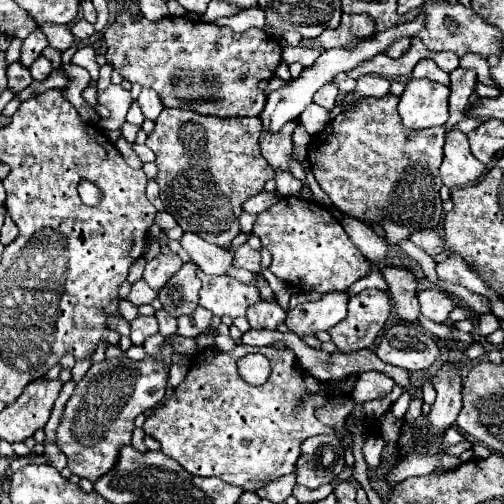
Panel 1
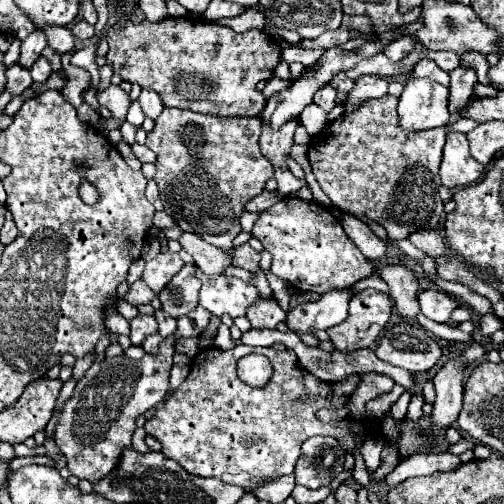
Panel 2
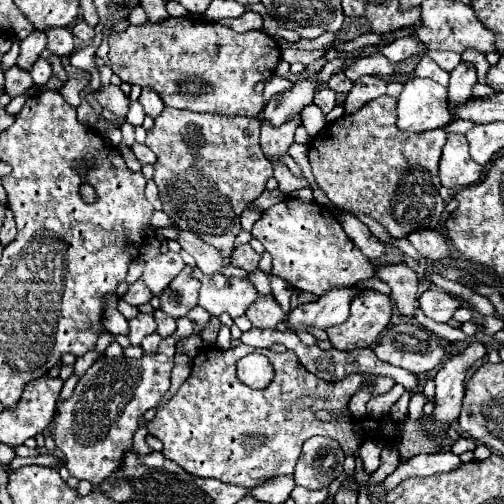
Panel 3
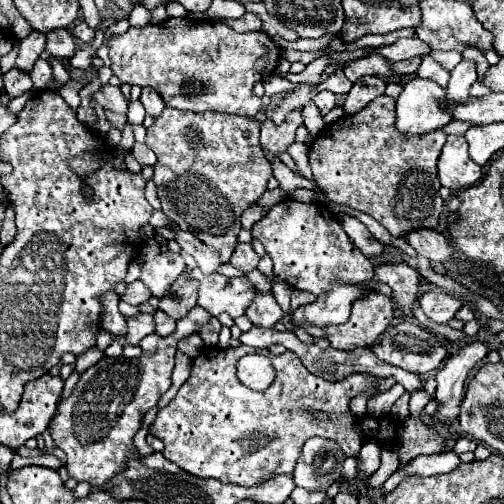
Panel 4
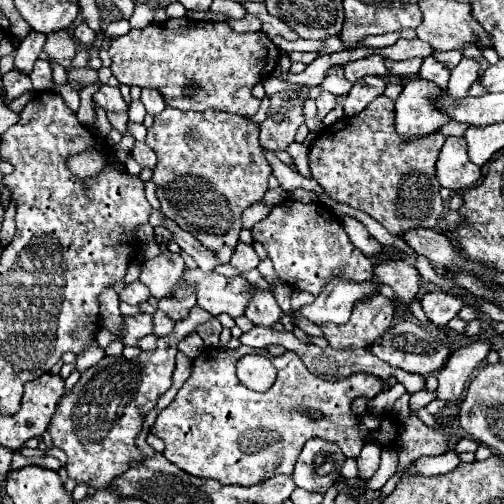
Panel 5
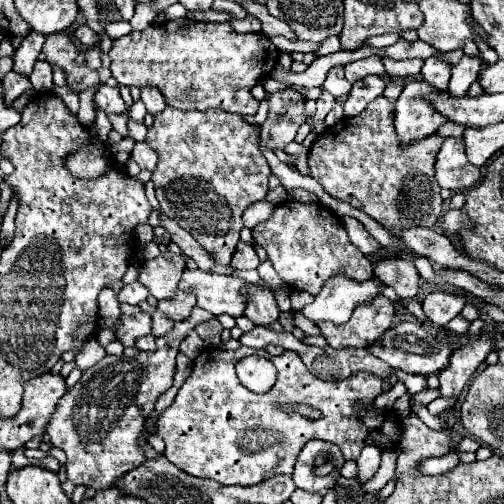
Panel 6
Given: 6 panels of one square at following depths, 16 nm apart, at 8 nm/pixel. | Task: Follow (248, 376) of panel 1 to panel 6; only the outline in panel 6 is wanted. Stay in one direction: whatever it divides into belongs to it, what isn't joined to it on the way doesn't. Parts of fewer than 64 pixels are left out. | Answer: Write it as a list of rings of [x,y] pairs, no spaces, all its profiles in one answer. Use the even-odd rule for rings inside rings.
[[[246,356],[238,362],[240,382],[254,392],[268,392],[276,382],[276,368],[264,356]]]

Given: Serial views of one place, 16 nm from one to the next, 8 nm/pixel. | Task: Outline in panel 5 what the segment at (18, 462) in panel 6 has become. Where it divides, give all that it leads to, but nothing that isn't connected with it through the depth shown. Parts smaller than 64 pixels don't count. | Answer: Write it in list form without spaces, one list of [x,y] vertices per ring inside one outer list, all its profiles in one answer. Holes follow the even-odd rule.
[[[16,450],[13,453],[13,458],[12,458],[12,462],[11,462],[11,469],[15,470],[15,469],[20,469],[24,466],[28,466],[28,465],[37,465],[36,462],[38,462],[38,460],[36,460],[35,457],[32,458],[28,458],[25,456],[22,456],[21,452],[19,450]]]

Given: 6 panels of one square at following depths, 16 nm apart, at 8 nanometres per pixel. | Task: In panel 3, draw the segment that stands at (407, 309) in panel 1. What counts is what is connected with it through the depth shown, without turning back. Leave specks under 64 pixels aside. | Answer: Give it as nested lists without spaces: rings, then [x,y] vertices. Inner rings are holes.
[[[388,264],[376,270],[376,276],[384,280],[392,294],[398,312],[406,318],[414,318],[418,310],[418,276],[406,264]]]

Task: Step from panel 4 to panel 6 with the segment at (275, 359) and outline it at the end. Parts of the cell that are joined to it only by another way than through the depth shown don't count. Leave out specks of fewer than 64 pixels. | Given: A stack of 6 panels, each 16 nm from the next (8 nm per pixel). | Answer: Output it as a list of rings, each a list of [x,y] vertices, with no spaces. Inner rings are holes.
[[[248,346],[238,350],[204,348],[174,402],[160,412],[154,432],[166,444],[164,456],[186,474],[212,478],[224,486],[252,486],[274,474],[292,474],[300,450],[312,438],[334,442],[346,460],[356,460],[366,444],[394,448],[400,440],[400,424],[396,424],[392,412],[378,414],[370,408],[370,402],[380,392],[382,380],[368,372],[356,372],[356,376],[338,382],[324,382],[308,372],[296,352],[286,350],[280,356],[270,356],[266,350]],[[248,354],[268,356],[278,370],[278,380],[266,394],[248,390],[236,376],[236,362]],[[356,400],[364,400],[366,408],[354,410]],[[298,404],[320,410],[322,418],[312,420],[292,412]]]

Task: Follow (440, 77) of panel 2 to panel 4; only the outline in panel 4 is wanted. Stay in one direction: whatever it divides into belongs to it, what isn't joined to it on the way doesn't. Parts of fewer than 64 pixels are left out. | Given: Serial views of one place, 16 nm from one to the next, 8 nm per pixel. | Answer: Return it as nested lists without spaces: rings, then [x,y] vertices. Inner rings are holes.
[[[424,56],[418,70],[416,70],[418,78],[430,78],[440,86],[448,86],[448,70],[444,70],[438,62],[434,62],[430,56]]]

